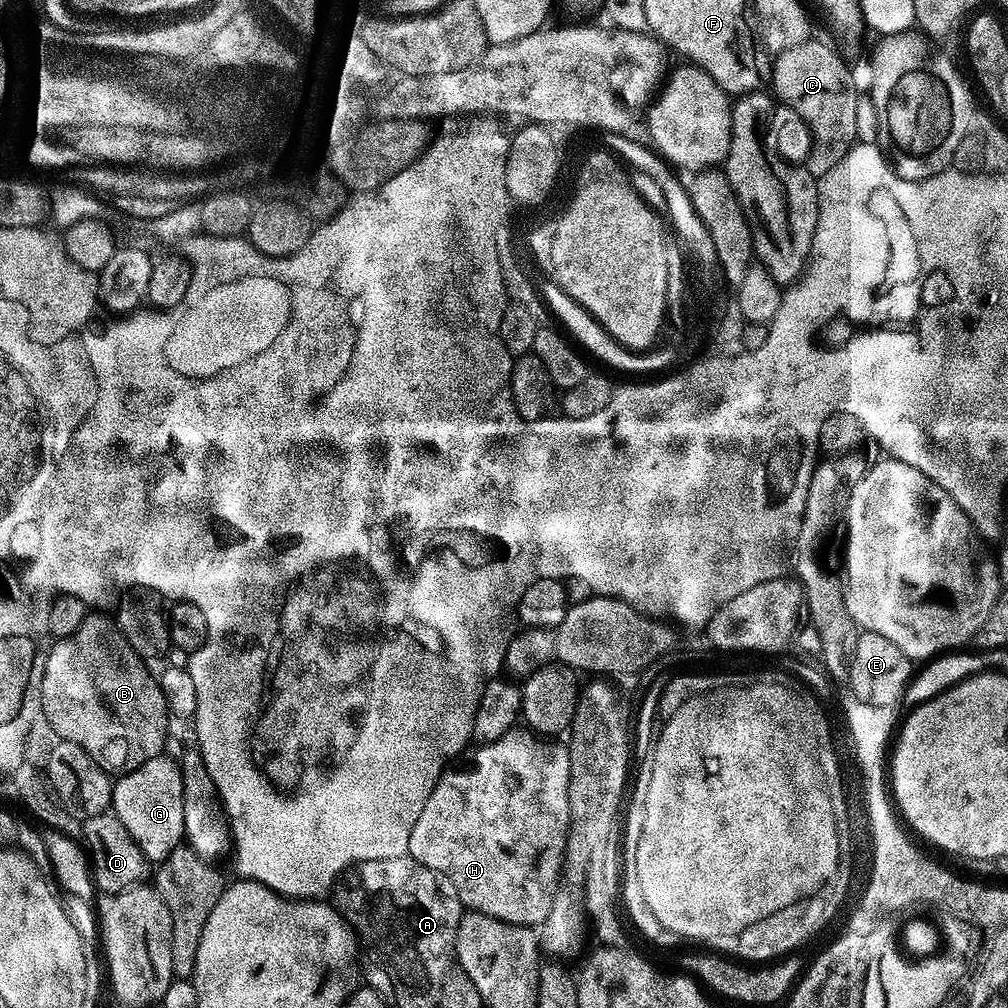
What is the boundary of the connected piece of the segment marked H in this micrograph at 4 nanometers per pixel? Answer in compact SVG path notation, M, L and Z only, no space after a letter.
M517 726L506 734L502 734L502 738L498 738L494 742L479 745L469 764L464 764L461 768L449 766L444 769L434 790L430 790L430 798L426 798L426 806L422 806L422 814L418 814L418 822L414 822L414 830L410 830L408 855L418 862L422 862L422 866L435 872L437 877L443 878L446 884L446 879L448 879L449 885L447 884L447 887L469 912L481 912L507 924L523 924L525 926L538 926L546 918L550 903L549 897L547 895L544 897L544 883L548 880L548 867L556 859L558 861L561 859L568 831L568 765L561 757L560 760L556 757L555 750L548 744L551 743L547 739L541 738L537 733Z

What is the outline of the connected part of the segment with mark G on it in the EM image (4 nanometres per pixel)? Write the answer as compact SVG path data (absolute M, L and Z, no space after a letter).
M161 754L142 762L138 770L124 773L112 785L111 811L130 830L130 838L138 842L149 862L163 862L185 839L179 763L172 756Z

